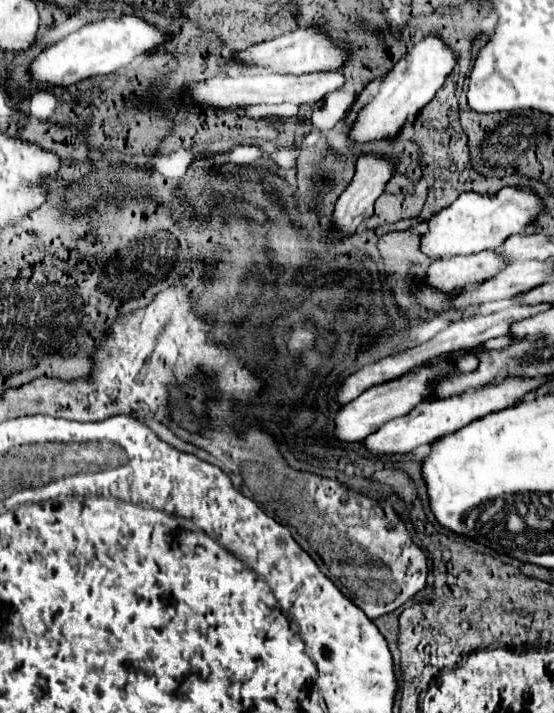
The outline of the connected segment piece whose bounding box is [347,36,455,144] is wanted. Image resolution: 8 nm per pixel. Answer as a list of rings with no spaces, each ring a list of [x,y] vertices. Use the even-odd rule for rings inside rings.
[[[427,36],[427,38],[419,40],[405,54],[405,58],[401,58],[393,66],[393,70],[387,74],[387,82],[381,84],[377,96],[359,110],[359,116],[357,116],[355,124],[351,126],[347,138],[351,142],[359,142],[359,144],[395,138],[403,130],[409,116],[415,116],[433,100],[435,92],[441,88],[441,84],[449,76],[453,64],[455,64],[453,50],[447,44],[443,44],[439,38]]]

